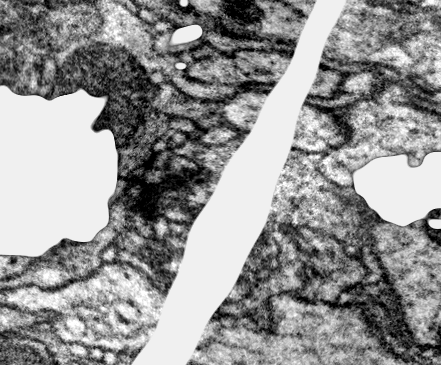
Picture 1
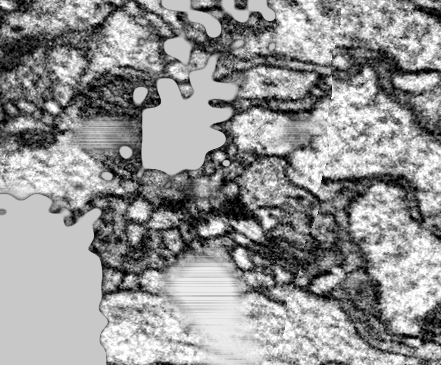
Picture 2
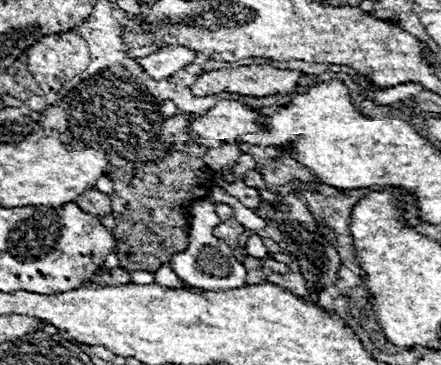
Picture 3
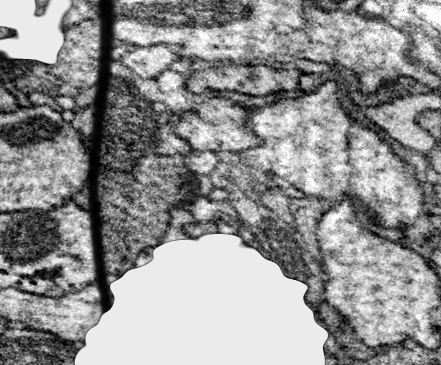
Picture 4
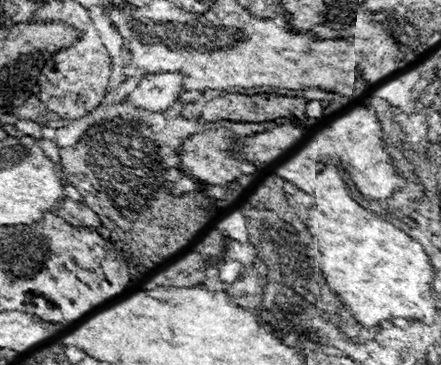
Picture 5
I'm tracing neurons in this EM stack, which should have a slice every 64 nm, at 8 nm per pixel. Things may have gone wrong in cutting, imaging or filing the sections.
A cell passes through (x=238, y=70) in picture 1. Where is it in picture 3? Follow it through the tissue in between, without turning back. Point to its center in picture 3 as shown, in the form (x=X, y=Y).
(x=255, y=80)

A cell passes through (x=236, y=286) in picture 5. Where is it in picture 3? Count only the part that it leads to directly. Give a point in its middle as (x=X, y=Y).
(x=293, y=282)

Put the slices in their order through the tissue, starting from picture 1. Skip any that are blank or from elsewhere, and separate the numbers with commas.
1, 2, 3, 4, 5

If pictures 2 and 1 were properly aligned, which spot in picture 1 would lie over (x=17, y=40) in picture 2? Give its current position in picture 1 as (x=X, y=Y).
(x=1, y=18)

